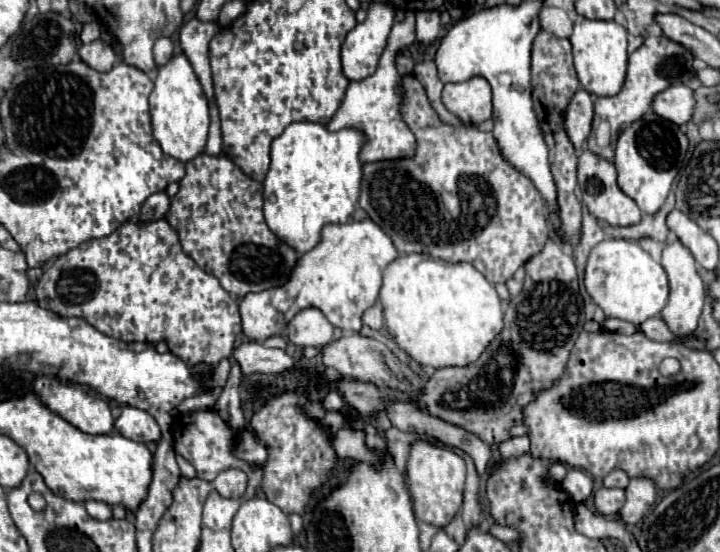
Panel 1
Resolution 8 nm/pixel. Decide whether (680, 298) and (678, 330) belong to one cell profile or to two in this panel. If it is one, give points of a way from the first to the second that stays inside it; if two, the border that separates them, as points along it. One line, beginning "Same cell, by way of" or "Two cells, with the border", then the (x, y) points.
Same cell, by way of (684, 329)

